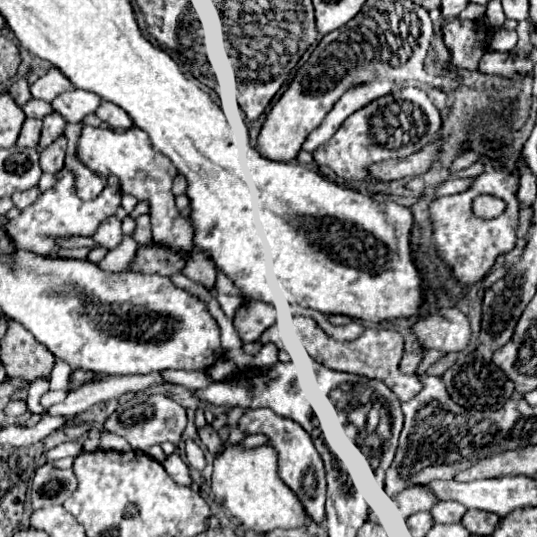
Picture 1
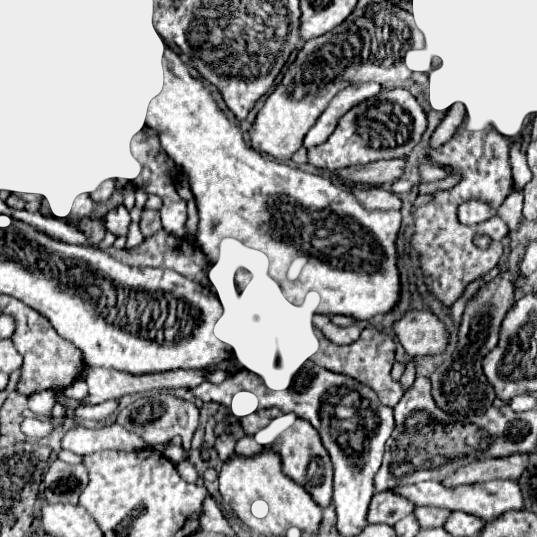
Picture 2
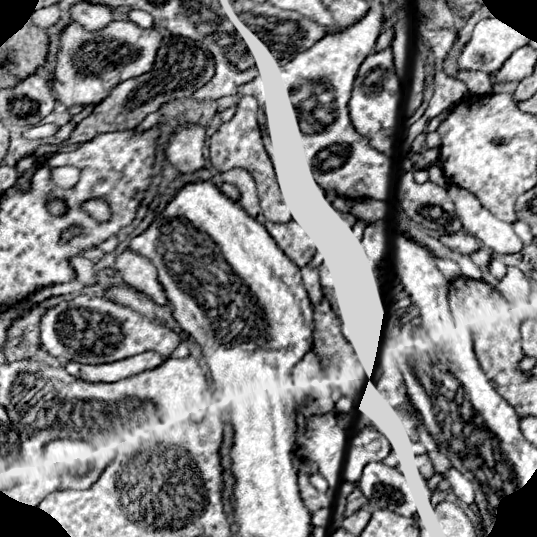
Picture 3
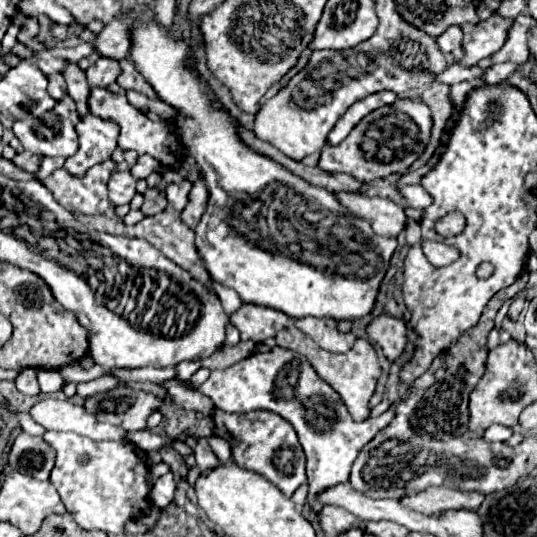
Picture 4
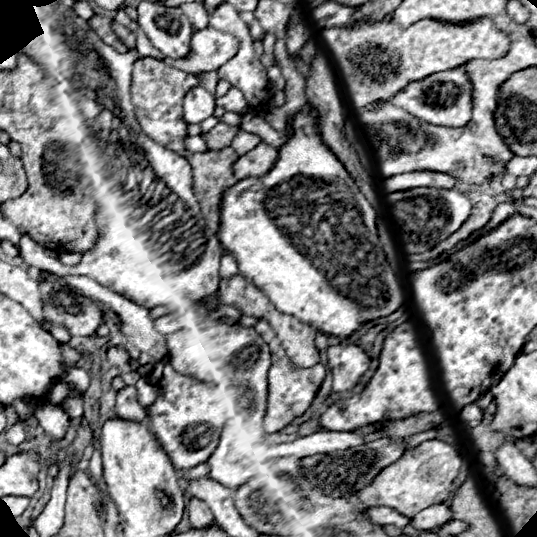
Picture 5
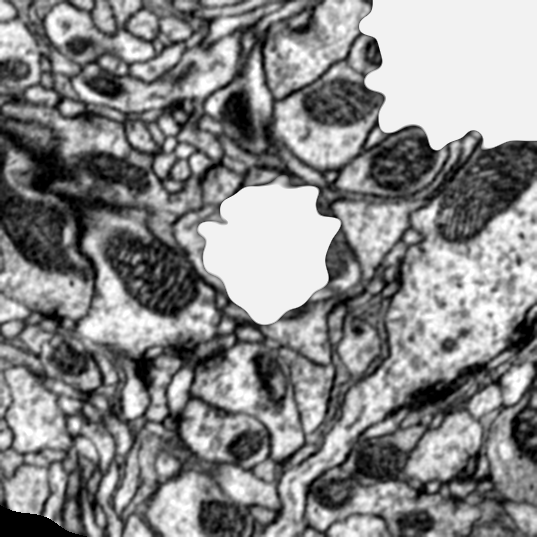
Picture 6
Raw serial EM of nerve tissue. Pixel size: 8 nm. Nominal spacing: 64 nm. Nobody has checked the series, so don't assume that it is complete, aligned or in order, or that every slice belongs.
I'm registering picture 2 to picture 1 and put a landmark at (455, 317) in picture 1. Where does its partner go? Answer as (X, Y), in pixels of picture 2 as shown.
(440, 323)

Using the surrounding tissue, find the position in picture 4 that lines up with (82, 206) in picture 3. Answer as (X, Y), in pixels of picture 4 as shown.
(456, 250)

